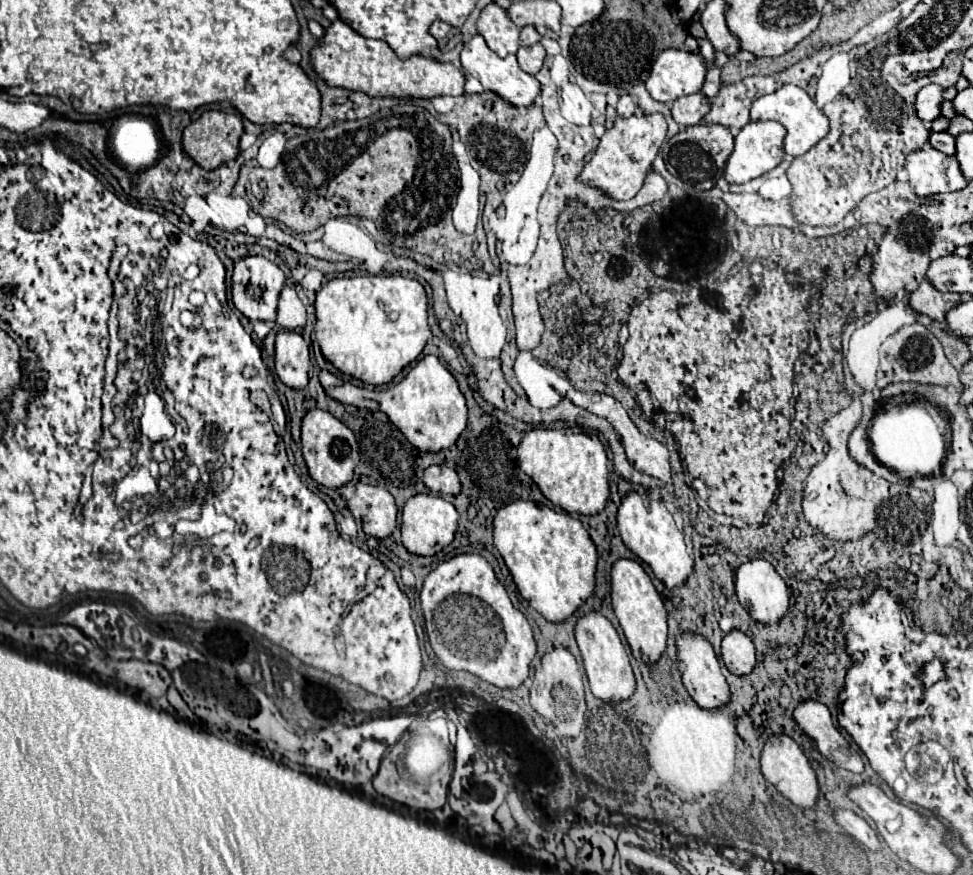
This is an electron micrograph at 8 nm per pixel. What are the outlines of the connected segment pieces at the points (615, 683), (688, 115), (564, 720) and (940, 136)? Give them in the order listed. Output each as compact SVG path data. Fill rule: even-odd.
M589 612L577 620L575 626L575 638L585 662L585 672L589 678L589 686L593 696L601 698L603 702L617 704L631 698L635 692L635 676L629 664L629 656L625 652L625 646L621 644L621 638L613 624L599 612Z
M695 92L673 100L671 116L681 126L693 126L693 124L699 124L701 118L709 112L709 106L711 102L707 100L707 96L701 92Z
M555 648L547 652L541 660L541 668L535 672L533 686L531 686L531 706L545 716L565 738L579 736L583 722L585 722L585 694L583 694L583 680L577 666L575 656L567 648Z
M931 132L931 146L943 154L953 156L955 154L955 136L949 132Z

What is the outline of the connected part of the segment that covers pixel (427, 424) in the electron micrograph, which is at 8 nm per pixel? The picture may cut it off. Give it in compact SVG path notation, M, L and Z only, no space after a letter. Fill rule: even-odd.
M425 356L417 362L417 366L395 386L385 390L361 388L351 382L343 382L335 374L321 370L319 374L321 386L327 396L339 400L341 404L353 404L357 408L381 410L389 416L389 420L403 432L403 436L421 452L441 452L455 444L459 434L467 426L467 406L465 398L451 376L451 372L441 364L437 356Z

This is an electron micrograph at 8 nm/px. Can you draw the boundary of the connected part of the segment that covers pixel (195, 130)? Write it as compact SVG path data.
M207 110L183 130L183 152L191 156L201 168L215 170L221 164L237 158L241 134L243 134L241 116L219 112L219 110Z

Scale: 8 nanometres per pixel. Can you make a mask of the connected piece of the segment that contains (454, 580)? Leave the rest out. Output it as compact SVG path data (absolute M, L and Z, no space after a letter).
M461 554L441 562L423 582L421 606L425 632L439 662L451 670L467 670L497 688L519 688L537 654L527 618L513 608L503 584L481 554Z

